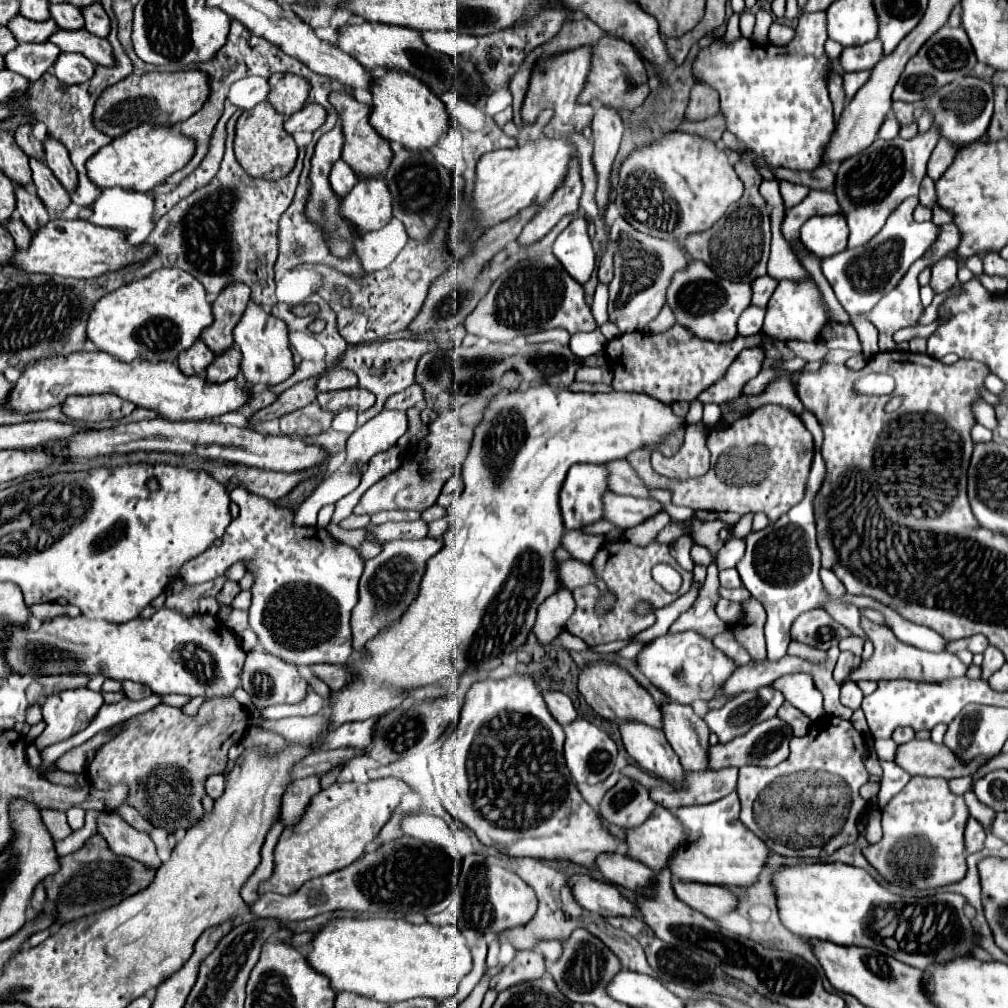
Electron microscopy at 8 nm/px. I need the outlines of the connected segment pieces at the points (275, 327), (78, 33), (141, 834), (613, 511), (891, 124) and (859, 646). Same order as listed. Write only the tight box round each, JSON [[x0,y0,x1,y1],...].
[[233,299,295,385],[49,29,113,65],[97,813,161,869],[603,491,663,529],[879,115,899,139],[839,637,863,655]]

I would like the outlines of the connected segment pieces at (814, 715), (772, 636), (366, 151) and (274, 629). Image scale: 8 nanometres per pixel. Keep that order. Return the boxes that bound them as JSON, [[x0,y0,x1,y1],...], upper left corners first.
[[773,673,825,719],[737,449,829,661],[329,89,393,179],[179,487,363,665]]

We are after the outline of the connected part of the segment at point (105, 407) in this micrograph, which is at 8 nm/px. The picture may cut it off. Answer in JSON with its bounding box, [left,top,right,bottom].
[61,393,135,423]

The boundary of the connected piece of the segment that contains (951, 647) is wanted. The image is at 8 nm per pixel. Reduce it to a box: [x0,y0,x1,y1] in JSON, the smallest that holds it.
[947,635,989,653]

